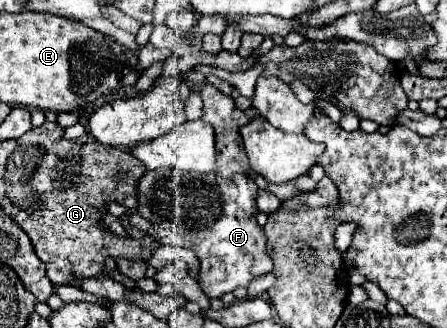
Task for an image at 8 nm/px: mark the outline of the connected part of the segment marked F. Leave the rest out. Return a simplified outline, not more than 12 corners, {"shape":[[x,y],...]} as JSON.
{"shape":[[210,84],[216,172],[146,172],[138,212],[220,298],[272,270],[242,148]]}

